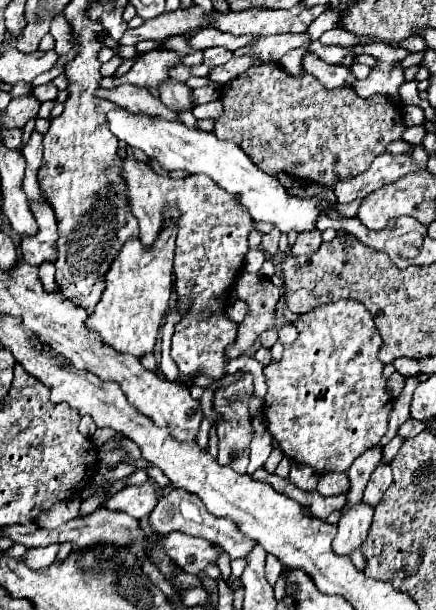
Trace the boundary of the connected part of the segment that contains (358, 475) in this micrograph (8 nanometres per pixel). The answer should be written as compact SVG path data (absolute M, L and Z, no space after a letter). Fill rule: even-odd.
M373 447L373 449L365 451L361 457L357 457L357 461L349 467L351 489L349 489L349 497L347 497L347 507L357 505L363 499L363 491L369 481L369 475L381 461L381 451L383 451L381 447Z

